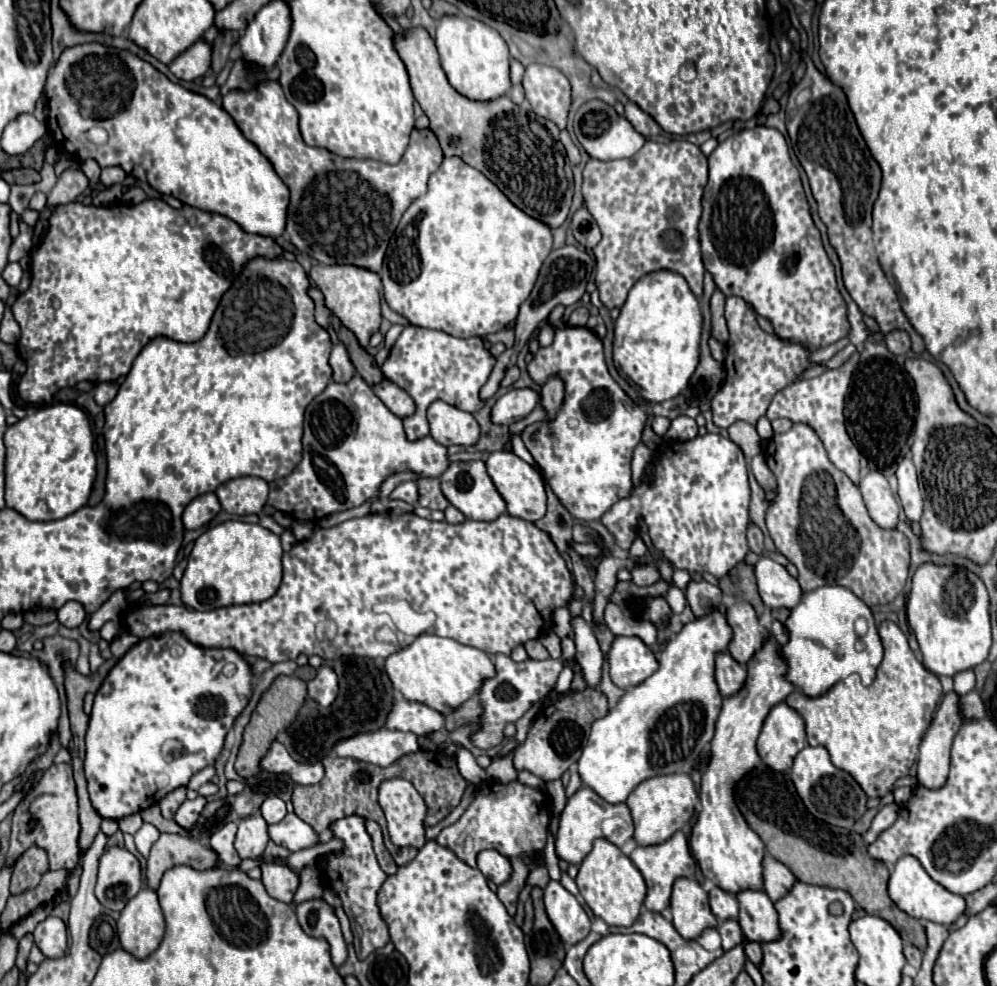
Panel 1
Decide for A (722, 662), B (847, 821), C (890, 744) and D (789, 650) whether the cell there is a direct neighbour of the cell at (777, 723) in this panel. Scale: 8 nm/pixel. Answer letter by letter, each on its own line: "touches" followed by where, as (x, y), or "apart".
A: apart
B: touches (796, 754)
C: touches (801, 718)
D: apart

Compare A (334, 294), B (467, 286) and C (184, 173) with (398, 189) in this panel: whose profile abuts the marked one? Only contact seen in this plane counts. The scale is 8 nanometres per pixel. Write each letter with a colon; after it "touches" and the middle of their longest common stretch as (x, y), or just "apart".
A: touches (348, 264)
B: touches (405, 210)
C: touches (266, 157)

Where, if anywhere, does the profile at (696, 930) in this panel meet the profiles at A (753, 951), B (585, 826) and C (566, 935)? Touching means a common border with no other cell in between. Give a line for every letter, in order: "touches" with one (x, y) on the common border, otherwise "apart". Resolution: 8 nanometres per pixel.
A: apart
B: apart
C: apart

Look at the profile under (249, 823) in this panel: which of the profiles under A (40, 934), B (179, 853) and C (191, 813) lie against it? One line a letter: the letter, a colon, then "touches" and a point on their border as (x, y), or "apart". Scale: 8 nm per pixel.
A: apart
B: apart
C: apart

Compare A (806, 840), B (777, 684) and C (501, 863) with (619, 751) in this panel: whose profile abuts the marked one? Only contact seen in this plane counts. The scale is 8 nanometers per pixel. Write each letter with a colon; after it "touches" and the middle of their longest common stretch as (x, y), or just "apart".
A: apart
B: touches (715, 722)
C: apart

